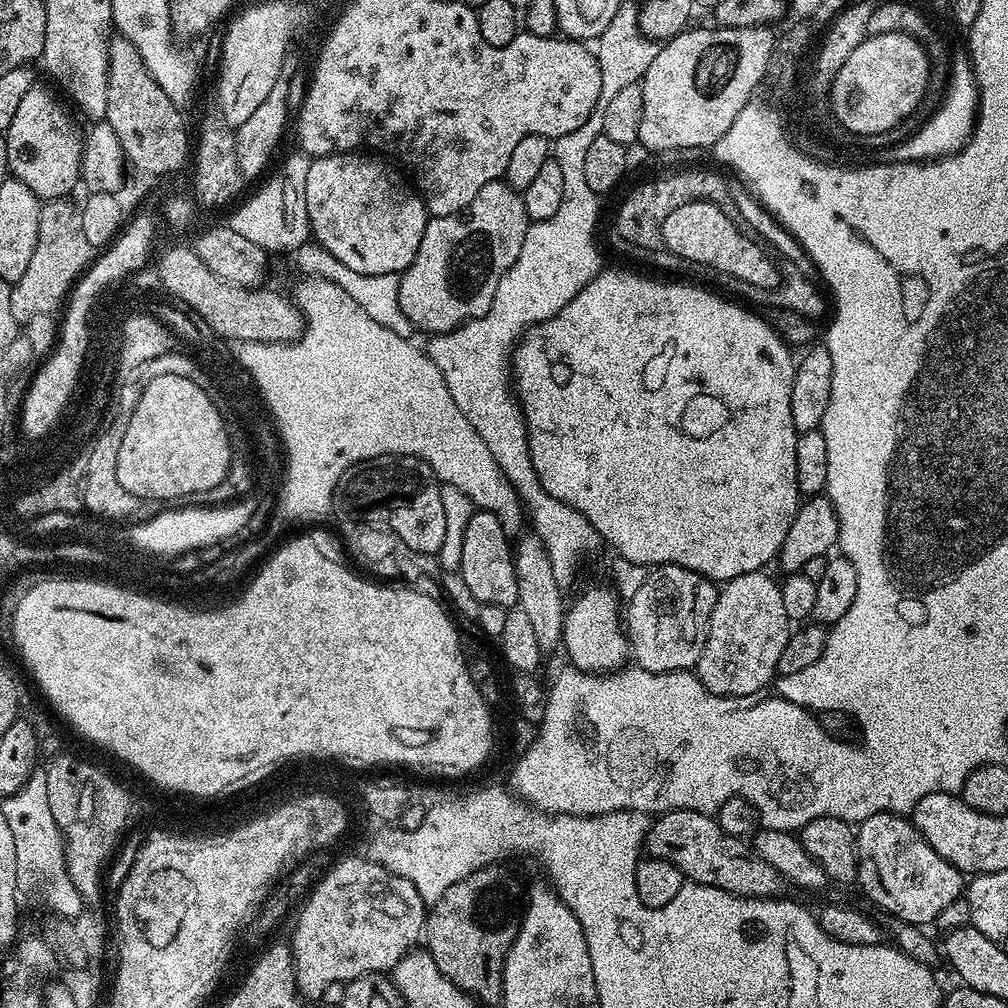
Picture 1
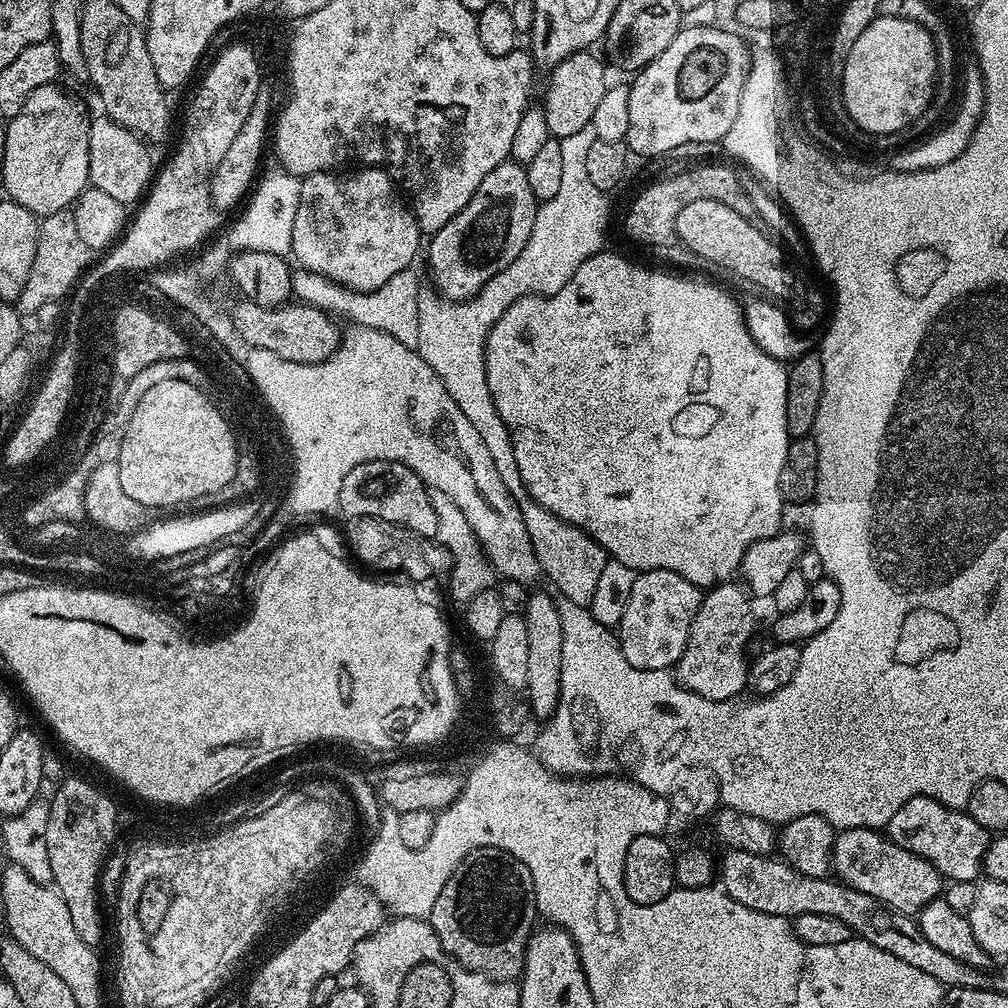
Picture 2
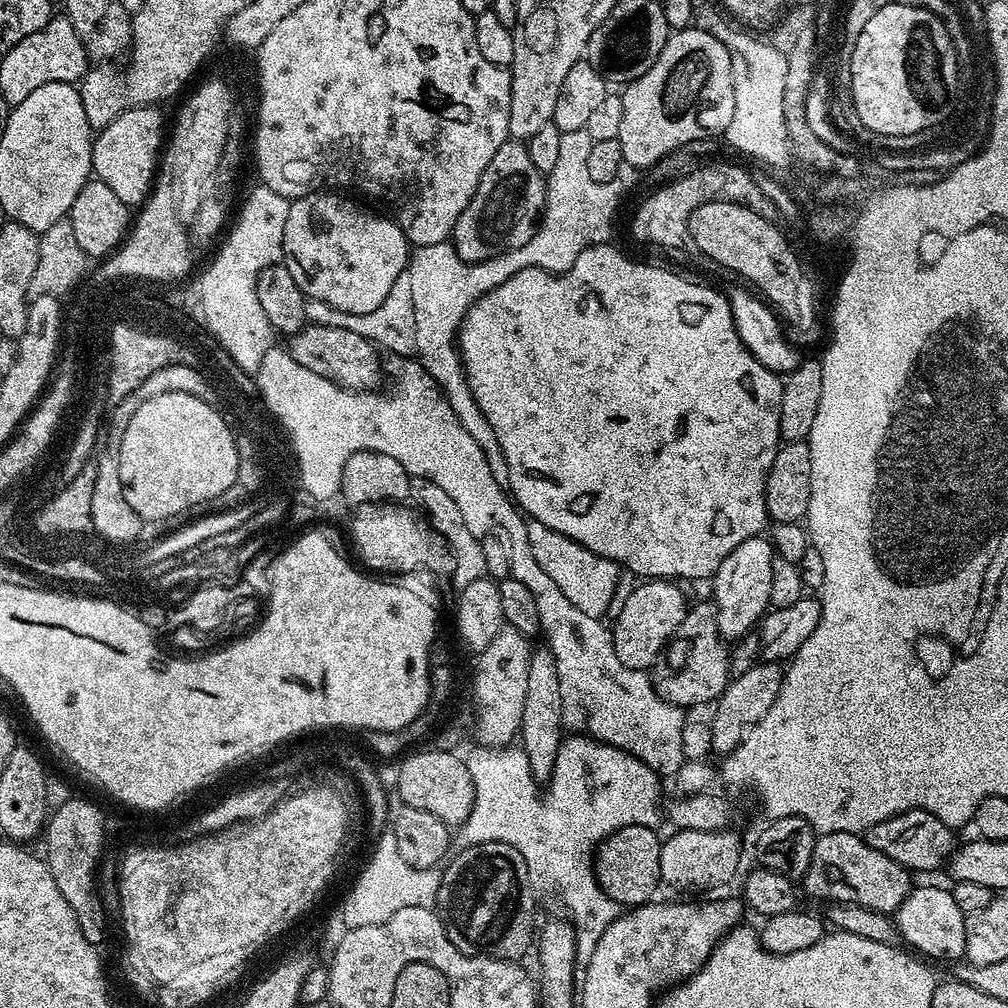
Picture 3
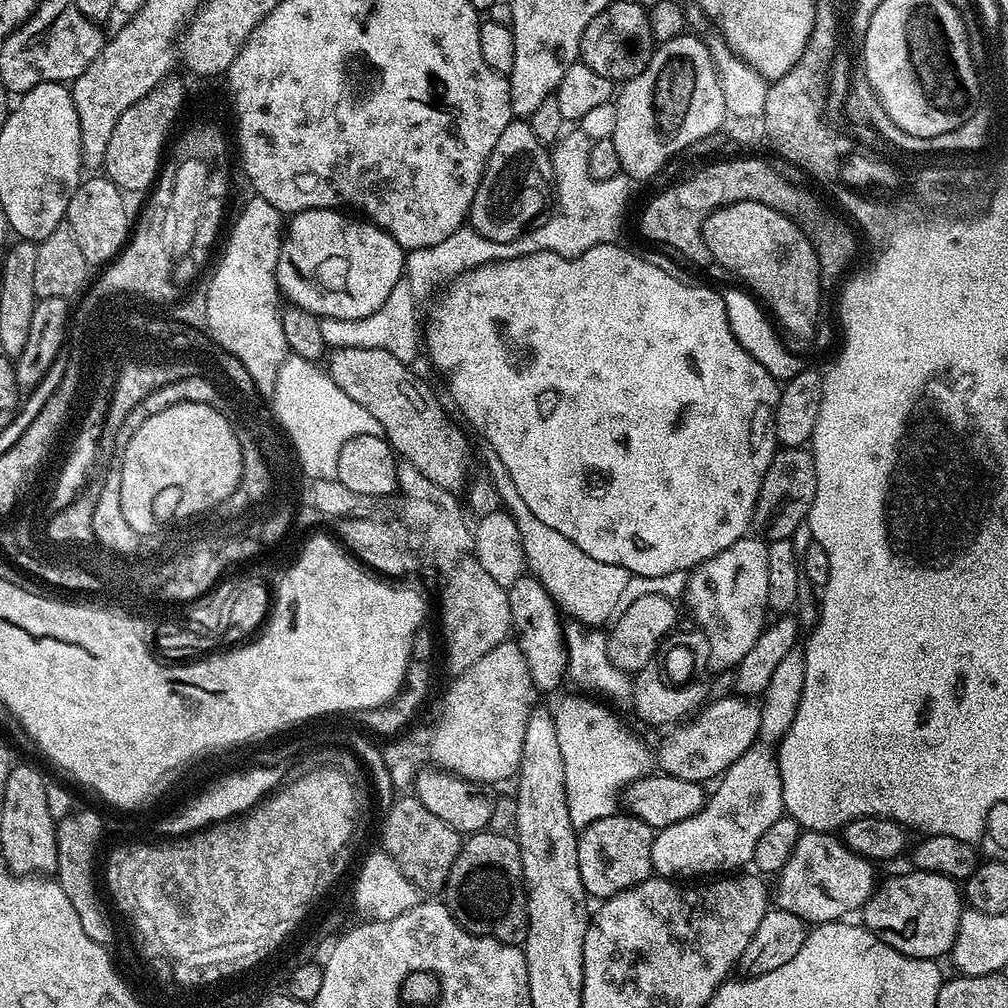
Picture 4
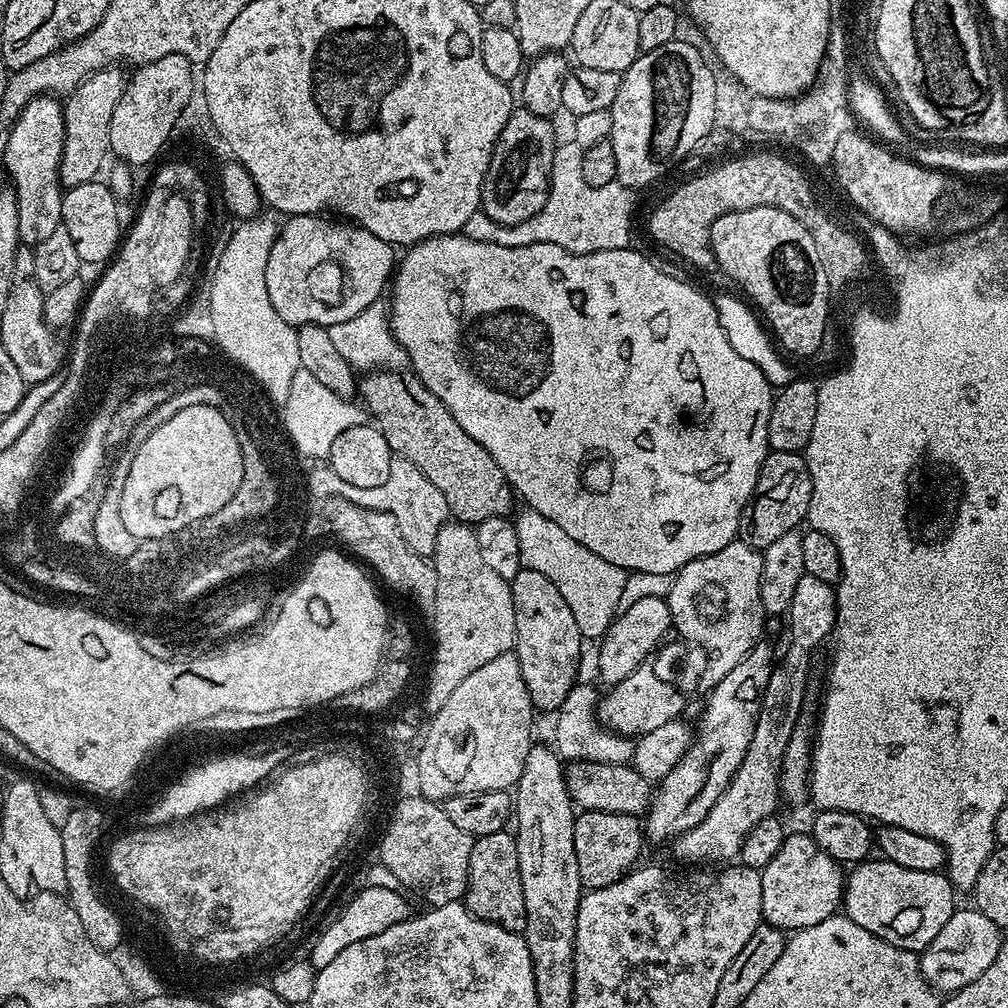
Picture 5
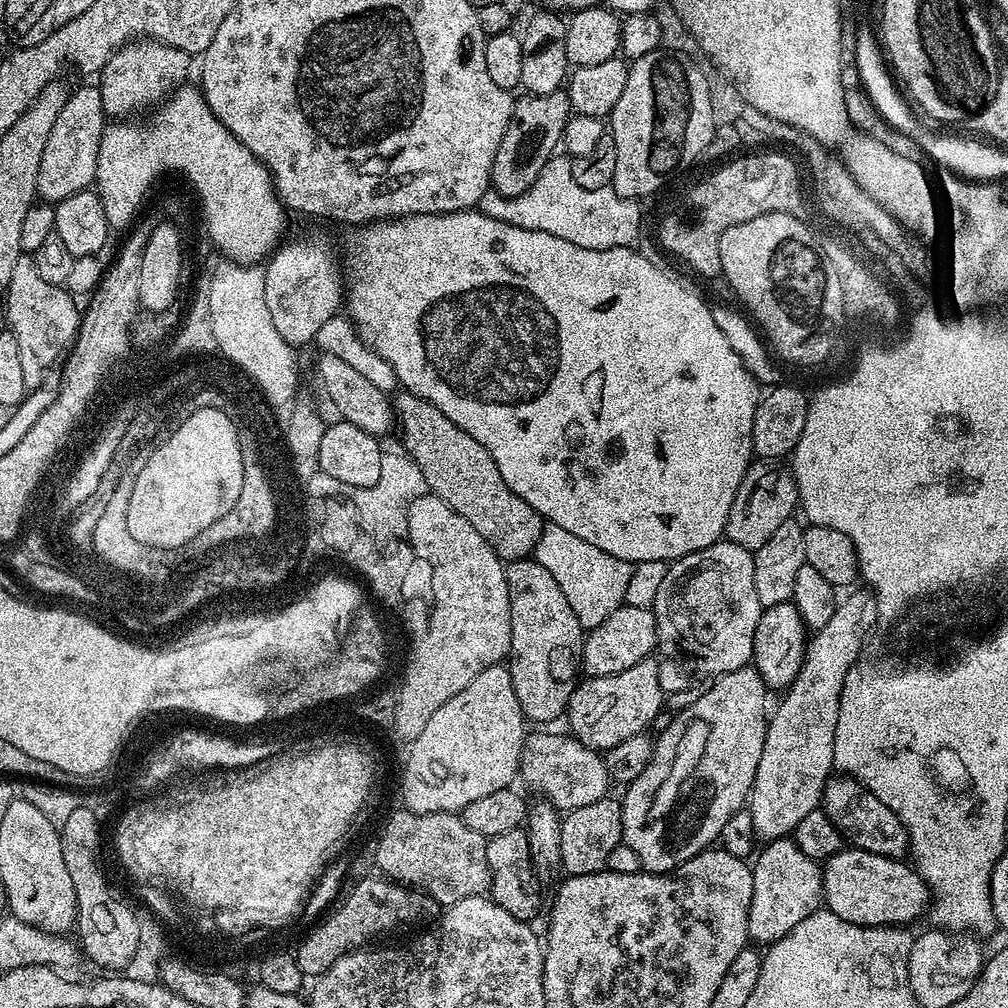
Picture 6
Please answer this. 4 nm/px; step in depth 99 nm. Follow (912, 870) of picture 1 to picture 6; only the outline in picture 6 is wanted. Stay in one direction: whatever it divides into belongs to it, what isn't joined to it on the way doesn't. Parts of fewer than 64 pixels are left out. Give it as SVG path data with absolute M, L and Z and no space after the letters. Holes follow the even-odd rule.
M795 839L770 840L763 847L751 861L754 892L750 894L748 939L756 946L773 944L778 938L790 934L802 918L810 918L810 914L818 911L824 895L821 865L806 858L806 854L798 850Z

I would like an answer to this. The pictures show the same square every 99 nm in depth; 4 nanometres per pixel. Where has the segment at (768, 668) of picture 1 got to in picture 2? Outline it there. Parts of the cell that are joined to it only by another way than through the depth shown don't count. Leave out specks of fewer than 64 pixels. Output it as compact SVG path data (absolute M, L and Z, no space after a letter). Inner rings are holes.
M725 582L704 592L696 620L690 626L686 650L674 665L677 684L702 698L735 701L739 697L736 695L750 684L748 643L752 640L753 601L749 593L737 584Z

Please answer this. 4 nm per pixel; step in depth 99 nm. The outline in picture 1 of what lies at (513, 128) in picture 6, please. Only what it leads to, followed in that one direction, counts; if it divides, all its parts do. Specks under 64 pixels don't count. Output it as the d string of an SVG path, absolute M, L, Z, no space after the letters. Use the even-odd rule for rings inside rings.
M503 179L491 180L478 198L455 216L431 217L414 262L402 273L399 302L413 329L427 334L452 332L490 310L498 282L514 266L529 226L524 197Z

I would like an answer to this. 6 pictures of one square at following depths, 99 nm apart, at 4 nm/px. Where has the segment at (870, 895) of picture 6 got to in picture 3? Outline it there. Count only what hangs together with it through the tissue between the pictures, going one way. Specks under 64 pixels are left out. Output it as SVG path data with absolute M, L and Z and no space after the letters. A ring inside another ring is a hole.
M936 884L913 887L908 897L894 911L899 939L905 940L903 943L909 949L915 950L924 958L933 956L936 960L952 960L951 962L959 961L966 950L965 919L966 914L952 897L951 891L947 887L939 888Z

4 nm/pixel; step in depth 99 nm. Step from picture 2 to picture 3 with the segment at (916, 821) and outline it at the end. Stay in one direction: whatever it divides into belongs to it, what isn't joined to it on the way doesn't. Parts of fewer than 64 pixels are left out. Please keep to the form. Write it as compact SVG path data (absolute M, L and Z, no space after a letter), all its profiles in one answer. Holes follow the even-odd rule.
M921 808L903 812L878 821L863 832L864 841L878 854L886 854L886 858L894 858L903 868L916 872L932 872L935 868L943 869L946 861L957 847L953 829L947 828L934 814Z

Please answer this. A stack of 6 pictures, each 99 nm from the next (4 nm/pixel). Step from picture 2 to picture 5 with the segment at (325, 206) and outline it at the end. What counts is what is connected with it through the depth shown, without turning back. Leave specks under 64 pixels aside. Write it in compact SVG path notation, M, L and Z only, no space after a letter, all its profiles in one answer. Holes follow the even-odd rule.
M320 214L293 216L283 221L274 246L270 246L270 258L266 261L266 294L270 294L270 302L274 310L278 310L278 318L282 318L282 322L293 326L321 324L328 329L332 324L346 322L362 314L366 306L377 303L383 292L385 295L394 272L392 252L393 245L382 242L382 238L374 238L370 230L358 224L325 218Z

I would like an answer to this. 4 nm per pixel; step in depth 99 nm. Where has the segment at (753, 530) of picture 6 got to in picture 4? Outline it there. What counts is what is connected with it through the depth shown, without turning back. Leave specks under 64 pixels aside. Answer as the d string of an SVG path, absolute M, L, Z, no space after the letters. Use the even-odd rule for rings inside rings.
M781 447L772 457L764 475L760 497L756 503L755 523L764 527L765 534L763 535L769 541L795 537L795 532L802 528L808 519L808 511L812 508L815 493L816 471L811 451L807 447Z

